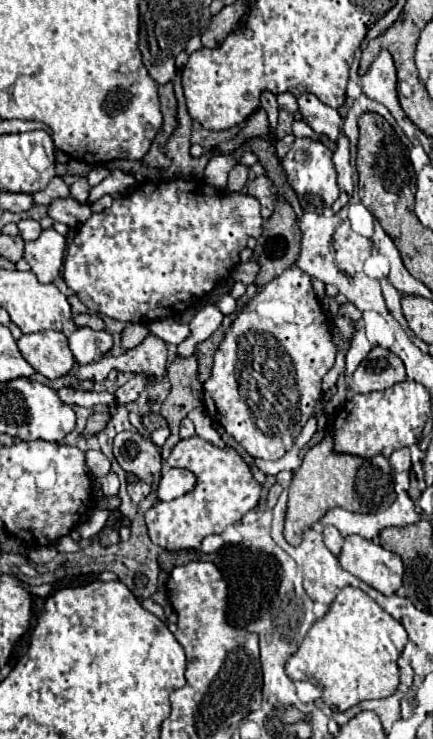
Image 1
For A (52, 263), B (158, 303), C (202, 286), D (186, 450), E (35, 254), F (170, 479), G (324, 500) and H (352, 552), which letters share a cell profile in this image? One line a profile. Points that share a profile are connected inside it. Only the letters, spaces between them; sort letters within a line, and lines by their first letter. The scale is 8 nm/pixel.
A E
B C
D
F
G
H

